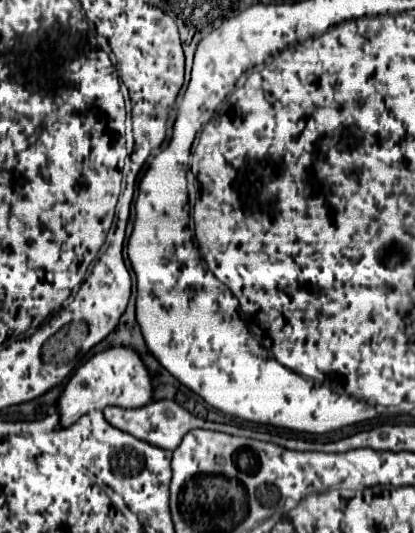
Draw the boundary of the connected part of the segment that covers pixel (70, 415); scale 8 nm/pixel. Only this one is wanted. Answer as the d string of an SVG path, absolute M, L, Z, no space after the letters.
M126 345L110 347L106 351L96 353L90 361L78 367L78 371L72 375L72 379L64 387L62 395L56 401L60 427L70 427L72 423L78 421L78 417L86 415L92 409L102 411L110 405L116 405L122 409L136 409L136 407L148 405L152 397L154 397L154 385L142 357Z

